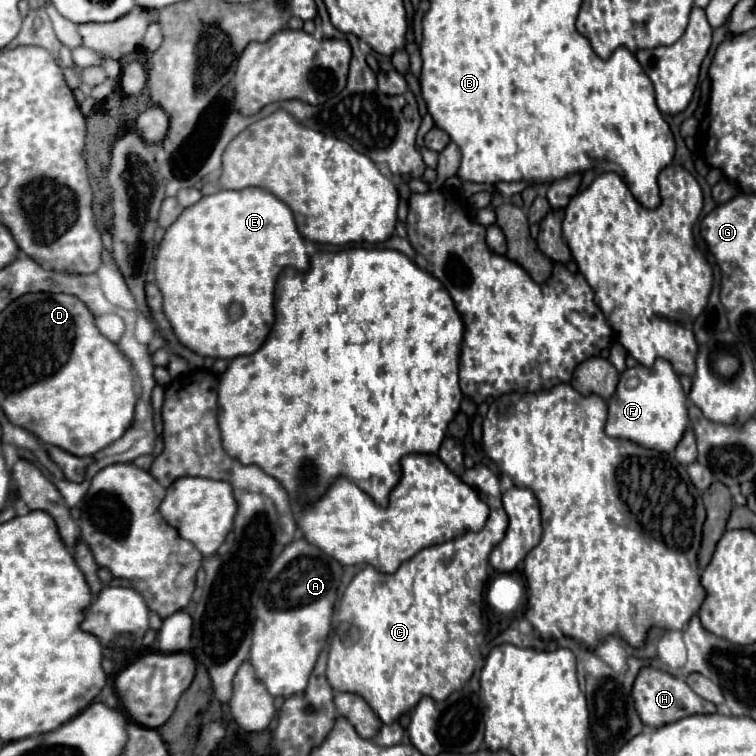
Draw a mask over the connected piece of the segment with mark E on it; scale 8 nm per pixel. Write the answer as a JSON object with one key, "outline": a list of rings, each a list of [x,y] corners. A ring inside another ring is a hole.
{"outline":[[[246,187],[240,191],[206,195],[198,203],[186,207],[160,241],[154,259],[154,275],[156,287],[164,295],[164,315],[178,341],[202,357],[234,359],[254,353],[268,337],[274,321],[274,285],[280,271],[284,267],[294,267],[304,272],[309,265],[306,241],[298,233],[288,205],[262,187]],[[232,303],[242,305],[242,315],[236,321],[228,317]]]}

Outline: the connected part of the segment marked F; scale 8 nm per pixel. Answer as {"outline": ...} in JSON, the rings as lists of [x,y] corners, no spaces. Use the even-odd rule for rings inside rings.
{"outline":[[[656,359],[652,367],[636,365],[620,375],[616,393],[608,405],[606,433],[616,439],[636,441],[648,449],[660,449],[670,453],[676,449],[680,437],[688,427],[688,407],[686,393],[672,365],[666,359]]]}

